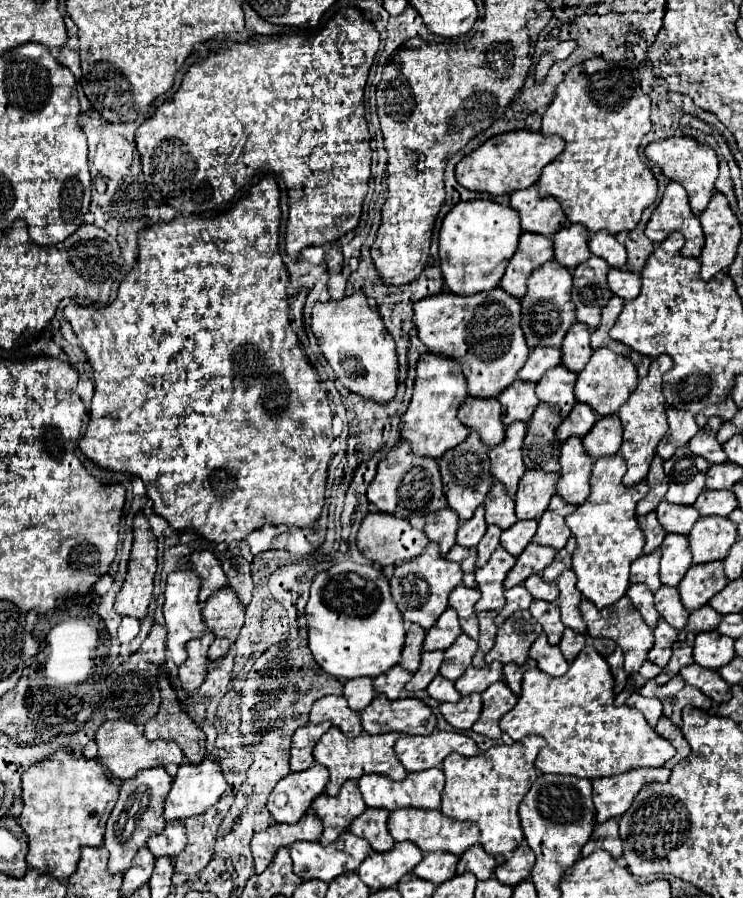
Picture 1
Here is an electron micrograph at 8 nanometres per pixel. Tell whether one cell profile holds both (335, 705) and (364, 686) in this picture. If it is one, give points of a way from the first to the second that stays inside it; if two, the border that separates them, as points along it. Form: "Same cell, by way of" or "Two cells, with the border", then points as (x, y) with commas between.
Two cells, with the border (343, 695), (347, 699), (349, 708), (351, 708), (351, 710), (354, 710), (355, 712), (360, 713)

